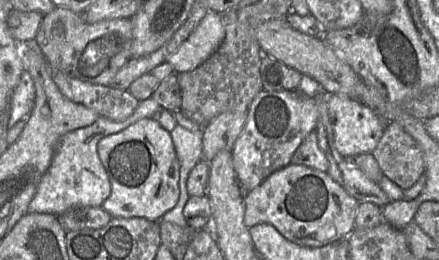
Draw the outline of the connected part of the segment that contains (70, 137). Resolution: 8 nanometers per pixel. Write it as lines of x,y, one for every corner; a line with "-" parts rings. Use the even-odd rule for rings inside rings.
153,98
139,101
135,111
123,121
99,117
89,126
65,134
58,142
51,165
43,175
28,206
28,213
58,216
74,207
100,207
111,193
111,183
99,158
97,145
104,137
118,133
138,120
152,118
162,108

